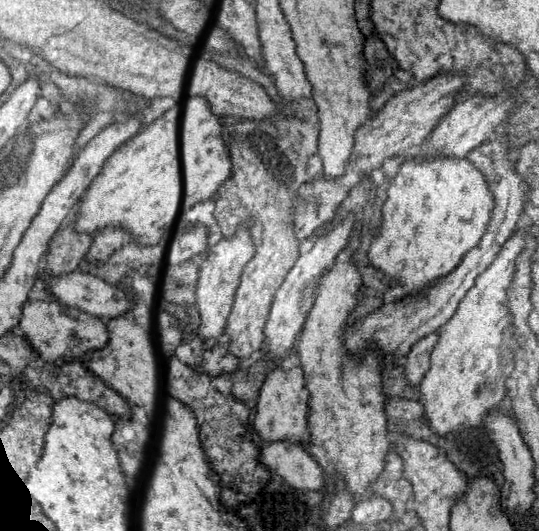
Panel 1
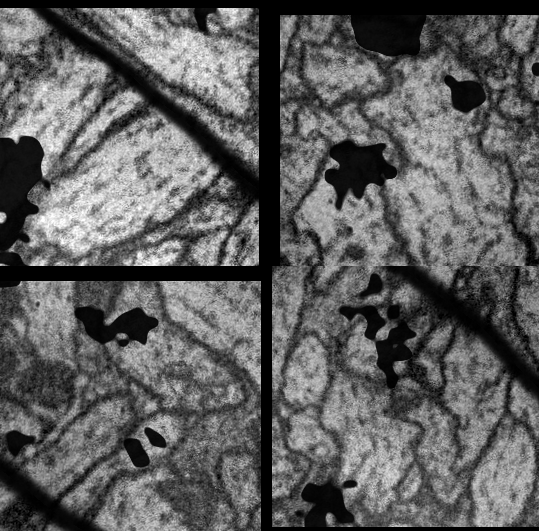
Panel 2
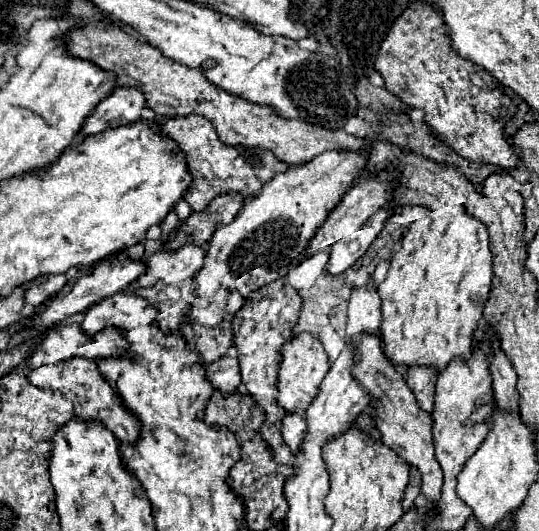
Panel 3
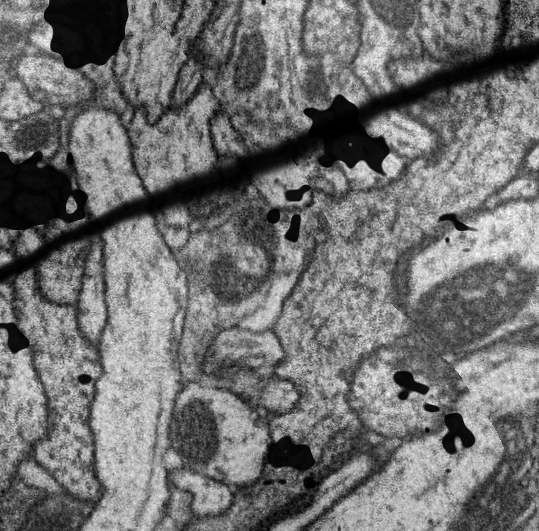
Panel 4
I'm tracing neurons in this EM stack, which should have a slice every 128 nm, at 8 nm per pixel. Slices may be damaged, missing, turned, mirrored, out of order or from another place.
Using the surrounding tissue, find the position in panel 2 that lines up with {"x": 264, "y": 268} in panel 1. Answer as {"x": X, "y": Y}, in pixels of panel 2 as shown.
{"x": 14, "y": 530}

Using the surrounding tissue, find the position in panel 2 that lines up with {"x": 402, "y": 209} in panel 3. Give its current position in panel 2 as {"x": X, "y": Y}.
{"x": 122, "y": 502}

